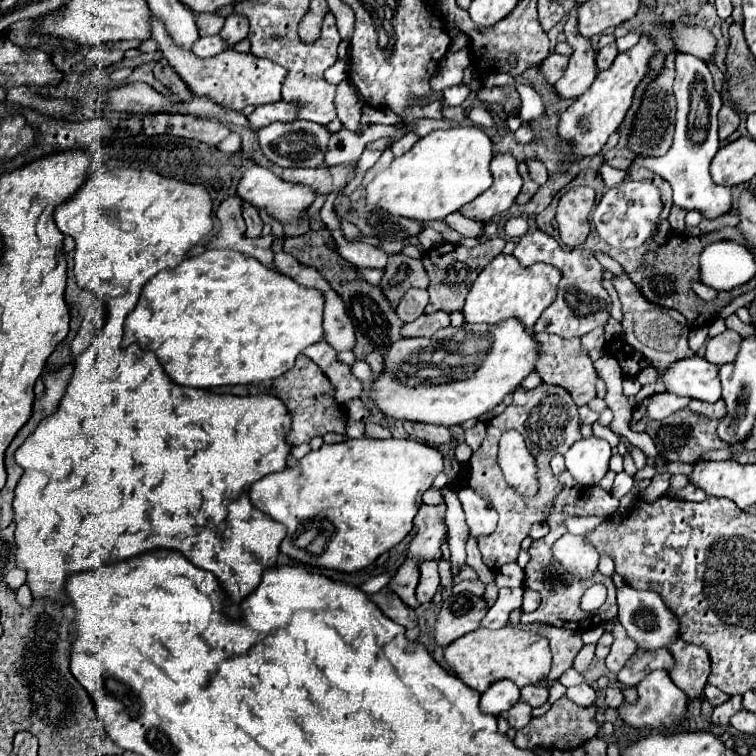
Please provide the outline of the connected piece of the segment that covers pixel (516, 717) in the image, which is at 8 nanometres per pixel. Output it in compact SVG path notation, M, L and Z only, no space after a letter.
M519 701L519 703L515 703L515 707L511 707L507 713L503 713L503 717L507 719L507 723L513 729L521 729L531 721L531 705Z

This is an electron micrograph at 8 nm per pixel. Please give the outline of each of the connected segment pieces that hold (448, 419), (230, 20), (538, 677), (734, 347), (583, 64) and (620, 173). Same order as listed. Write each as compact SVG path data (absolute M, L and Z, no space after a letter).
M519 319L497 325L449 325L431 339L401 339L391 345L385 373L373 385L371 397L387 417L445 427L465 423L491 411L535 371L539 347L535 333L527 331Z
M231 13L227 19L225 19L225 25L221 29L221 37L227 39L227 45L233 47L237 41L245 39L249 33L249 23L243 15L237 15L237 13Z
M479 627L445 647L445 659L455 675L479 693L483 693L491 683L499 679L511 679L519 689L527 685L539 685L551 671L549 641L537 633L525 631L523 627L503 627L495 631Z
M723 331L721 335L709 339L707 343L707 353L705 353L705 359L715 363L715 365L723 365L723 363L729 363L737 357L737 351L739 351L739 345L741 345L741 335L737 331Z
M575 17L567 19L563 31L567 35L567 43L573 47L573 55L571 55L567 71L555 83L555 89L563 99L569 99L569 97L583 95L595 81L599 69L595 63L595 49L591 39L581 39L581 35L577 35Z
M605 163L605 165L601 167L601 177L603 177L603 181L605 181L607 187L615 187L615 185L619 185L619 183L625 179L627 171L629 171L629 169L615 169L615 167L611 167L609 163Z

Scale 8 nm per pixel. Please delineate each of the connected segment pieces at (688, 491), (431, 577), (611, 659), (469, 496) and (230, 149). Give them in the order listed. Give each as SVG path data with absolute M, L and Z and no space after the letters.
M685 487L685 489L681 489L681 491L673 491L673 489L669 489L667 491L667 495L673 495L673 497L677 497L677 499L687 499L687 501L703 501L707 495L705 495L705 491L701 491L701 489L697 489L697 487Z
M425 561L421 563L421 579L417 585L417 599L419 603L429 603L439 589L441 579L437 573L437 563L435 561Z
M619 623L613 629L613 637L615 637L615 641L611 645L611 653L607 655L607 669L613 673L619 673L621 667L625 667L625 663L631 659L637 645L633 643L633 639L627 637L625 629Z
M463 487L459 491L459 499L463 503L463 511L465 511L471 535L475 539L481 535L491 535L497 529L499 515L497 511L493 511L489 501L479 497L471 487Z
M231 133L227 139L223 139L217 145L217 149L223 151L223 153L235 153L235 151L239 151L241 149L241 137L239 137L239 133Z

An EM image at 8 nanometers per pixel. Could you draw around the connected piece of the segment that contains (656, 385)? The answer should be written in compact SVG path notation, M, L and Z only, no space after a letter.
M659 370L659 373L657 375L657 379L654 383L649 384L647 386L643 386L641 390L638 392L638 394L635 396L635 401L637 402L631 402L630 398L628 398L629 404L631 406L639 405L641 401L649 396L653 396L657 393L662 393L665 391L664 383L661 381L661 375L663 375L664 370Z

